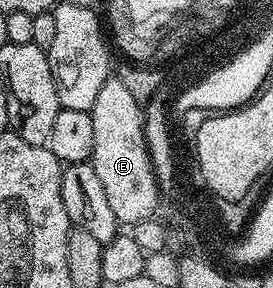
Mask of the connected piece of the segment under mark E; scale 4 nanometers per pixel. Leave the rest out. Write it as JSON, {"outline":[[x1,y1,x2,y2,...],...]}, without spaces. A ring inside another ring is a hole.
{"outline":[[110,78,102,86,92,107,94,122,94,150,91,164,98,173,110,210,114,210,121,225,131,226,153,219,156,206,161,203,161,193,156,181,155,166,145,136,145,109,141,101,127,89,120,78]]}

